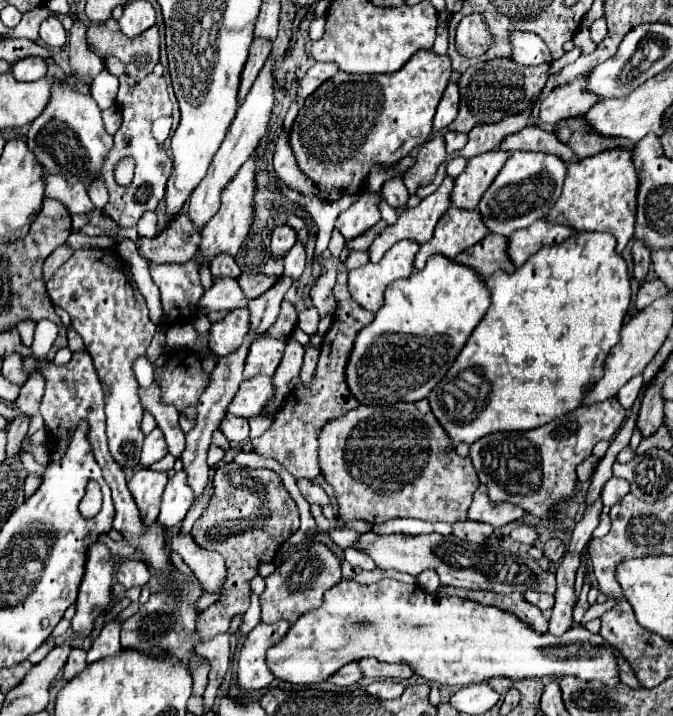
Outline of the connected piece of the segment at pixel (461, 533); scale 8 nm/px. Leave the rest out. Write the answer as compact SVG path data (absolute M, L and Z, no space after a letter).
M457 520L453 524L453 534L457 538L463 538L467 542L477 542L483 544L487 540L487 536L493 532L493 526L487 522L473 522L473 520Z

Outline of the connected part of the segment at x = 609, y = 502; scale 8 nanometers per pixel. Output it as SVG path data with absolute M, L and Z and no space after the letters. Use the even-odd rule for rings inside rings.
M613 476L613 478L603 486L601 502L603 502L605 506L613 506L613 504L617 504L627 492L629 492L629 482Z

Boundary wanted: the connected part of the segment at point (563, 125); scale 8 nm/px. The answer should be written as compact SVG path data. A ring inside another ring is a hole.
M585 116L559 120L553 132L563 144L567 144L575 152L577 158L587 158L587 156L593 156L593 154L599 154L603 150L617 148L617 146L631 146L627 138L607 138L603 134L597 134L589 126Z

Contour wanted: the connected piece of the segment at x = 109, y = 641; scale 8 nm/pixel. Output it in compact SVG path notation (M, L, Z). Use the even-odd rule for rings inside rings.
M111 618L99 632L99 636L93 640L93 646L87 652L87 664L99 660L99 658L107 658L113 656L121 650L121 642L119 642L119 634L121 634L121 622L117 618Z

